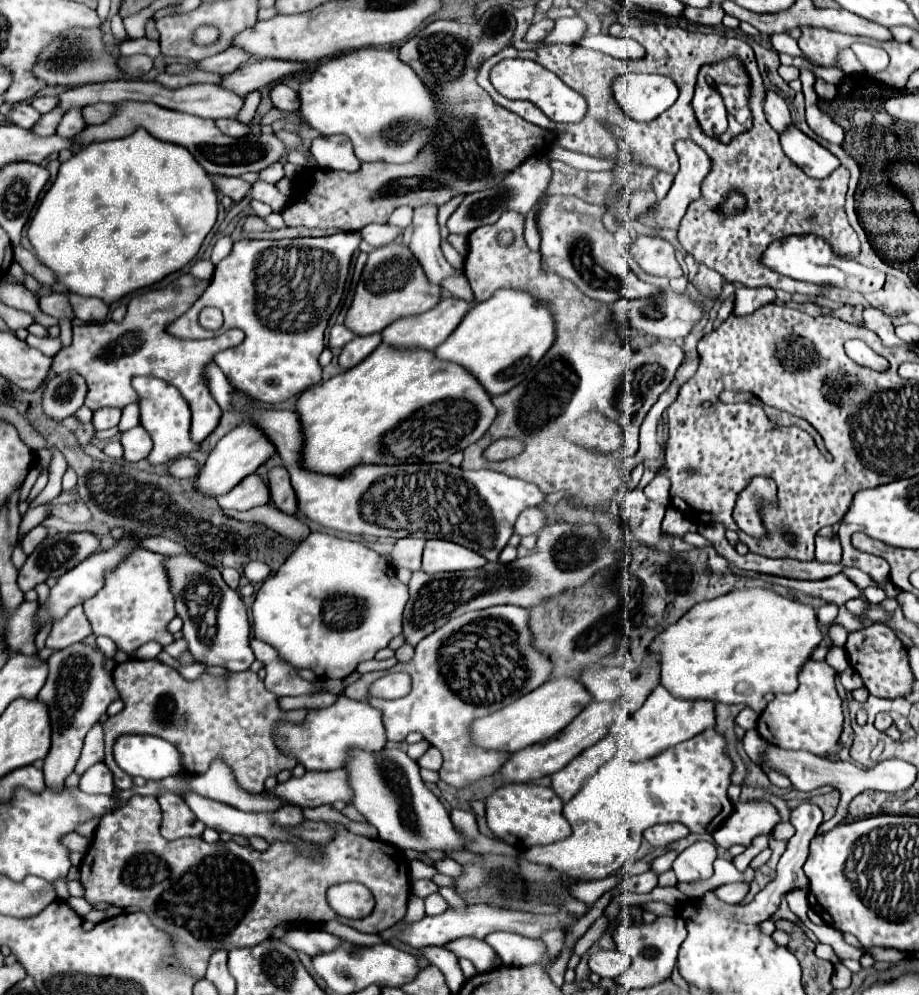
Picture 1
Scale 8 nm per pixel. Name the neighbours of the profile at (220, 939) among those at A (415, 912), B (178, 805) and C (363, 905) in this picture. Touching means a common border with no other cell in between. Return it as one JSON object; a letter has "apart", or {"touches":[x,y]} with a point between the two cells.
{"A":{"touches":[406,909]},"B":{"touches":[160,823]},"C":{"touches":[345,914]}}

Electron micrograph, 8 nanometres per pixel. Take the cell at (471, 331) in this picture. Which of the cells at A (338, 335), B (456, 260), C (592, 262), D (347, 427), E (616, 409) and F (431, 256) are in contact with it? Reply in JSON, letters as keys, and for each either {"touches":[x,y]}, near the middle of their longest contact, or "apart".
{"A":"apart","B":"apart","C":"apart","D":{"touches":[467,370]},"E":{"touches":[535,298]},"F":"apart"}

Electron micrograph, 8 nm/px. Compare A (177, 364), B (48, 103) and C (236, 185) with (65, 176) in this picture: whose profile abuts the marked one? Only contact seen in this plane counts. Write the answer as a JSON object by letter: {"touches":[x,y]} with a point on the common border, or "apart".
{"A":{"touches":[141,290]},"B":"apart","C":{"touches":[213,185]}}

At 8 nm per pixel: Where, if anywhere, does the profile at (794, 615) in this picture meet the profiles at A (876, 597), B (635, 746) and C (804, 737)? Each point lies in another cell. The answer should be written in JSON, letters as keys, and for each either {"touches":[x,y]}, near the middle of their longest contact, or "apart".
{"A":"apart","B":{"touches":[686,698]},"C":{"touches":[798,681]}}

